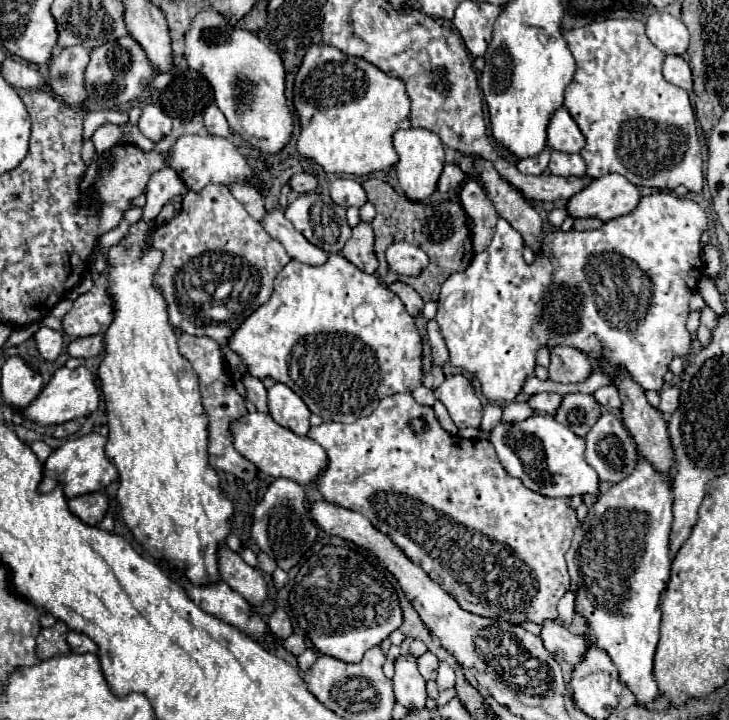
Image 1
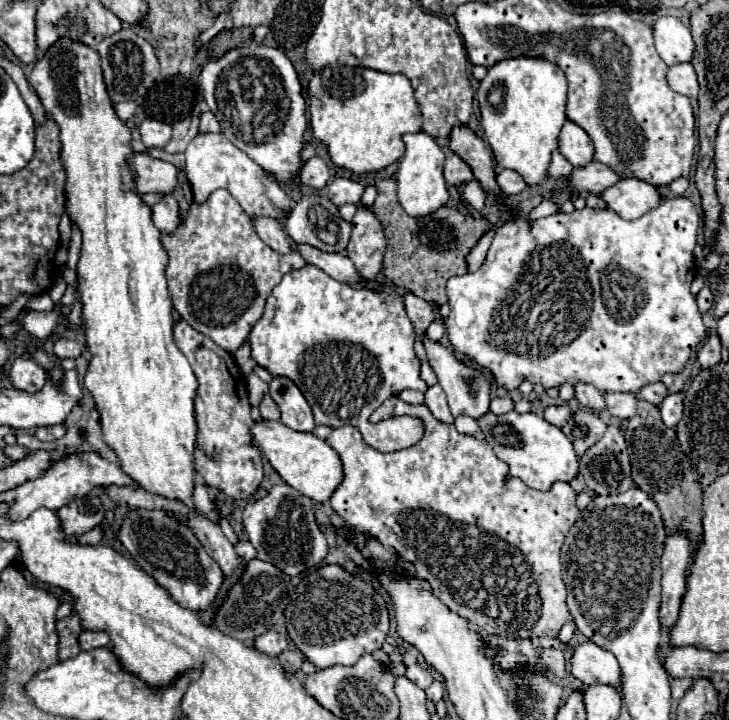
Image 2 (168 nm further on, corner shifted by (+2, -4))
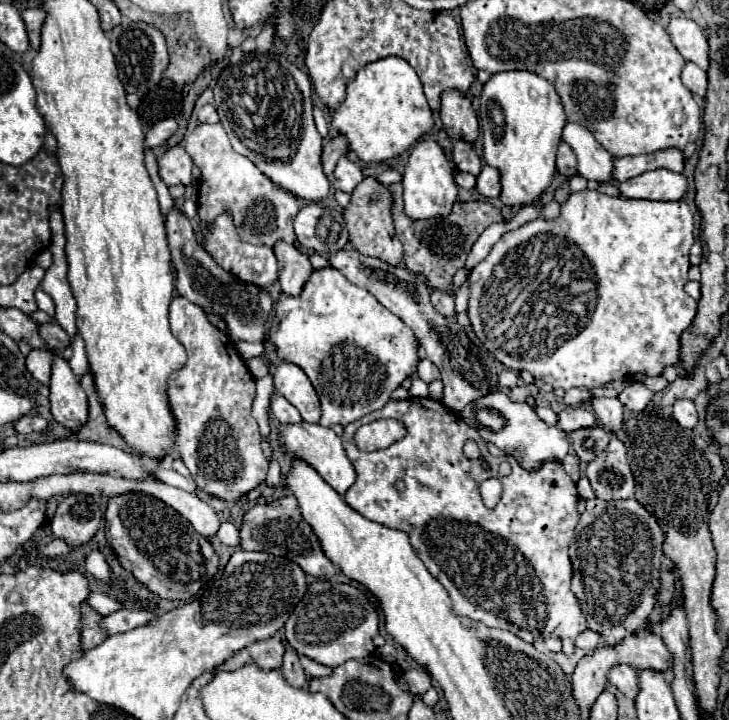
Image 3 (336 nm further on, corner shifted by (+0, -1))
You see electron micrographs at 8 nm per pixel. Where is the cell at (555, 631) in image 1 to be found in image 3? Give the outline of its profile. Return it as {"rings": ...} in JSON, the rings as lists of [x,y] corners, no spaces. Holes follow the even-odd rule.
{"rings":[[[613,665],[607,673],[607,685],[617,687],[623,695],[629,699],[635,699],[637,695],[637,671],[629,665]]]}

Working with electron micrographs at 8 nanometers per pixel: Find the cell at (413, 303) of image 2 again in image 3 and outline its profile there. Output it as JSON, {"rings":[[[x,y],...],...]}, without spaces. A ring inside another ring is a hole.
{"rings":[[[433,291],[431,293],[431,305],[435,305],[435,311],[441,313],[443,317],[453,317],[453,295],[451,293],[443,293],[443,291]]]}

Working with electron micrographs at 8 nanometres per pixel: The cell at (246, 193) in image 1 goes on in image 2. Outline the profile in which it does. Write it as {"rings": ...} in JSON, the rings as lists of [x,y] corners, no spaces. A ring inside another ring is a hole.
{"rings":[[[257,218],[255,220],[255,230],[257,230],[259,238],[267,246],[271,246],[275,252],[279,252],[279,254],[289,254],[291,252],[291,248],[293,248],[291,240],[283,232],[283,228],[281,228],[281,224],[277,220],[273,220],[273,218]]]}

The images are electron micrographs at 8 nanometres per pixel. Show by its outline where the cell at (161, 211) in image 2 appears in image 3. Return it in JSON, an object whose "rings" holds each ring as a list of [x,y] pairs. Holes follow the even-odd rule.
{"rings":[[[177,207],[169,209],[165,227],[167,227],[169,251],[171,251],[173,263],[177,267],[177,283],[175,283],[177,291],[183,297],[187,297],[189,301],[193,301],[195,305],[221,315],[227,321],[229,335],[233,341],[247,341],[247,343],[263,341],[265,331],[267,331],[267,321],[273,313],[273,299],[271,299],[269,291],[253,287],[253,285],[241,285],[241,283],[237,283],[237,279],[233,275],[225,273],[209,257],[209,253],[205,253],[201,249],[201,243],[197,241],[191,221]]]}

